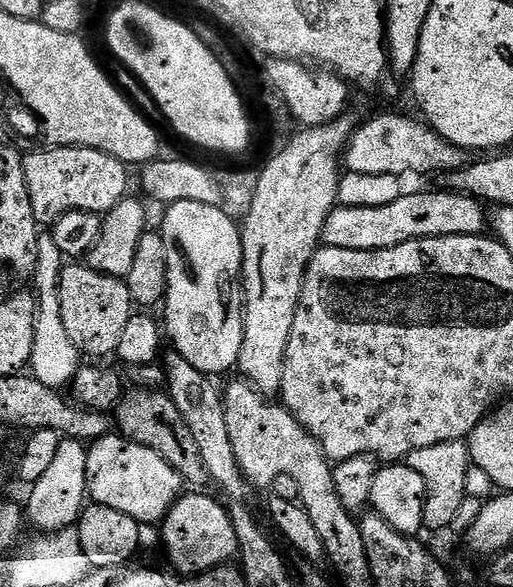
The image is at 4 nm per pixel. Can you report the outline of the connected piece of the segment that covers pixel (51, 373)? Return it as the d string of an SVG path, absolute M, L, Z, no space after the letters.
M42 232L38 235L38 266L34 270L32 279L35 285L38 299L38 320L36 322L36 340L32 344L32 356L30 357L29 369L40 384L50 386L52 389L61 391L62 386L69 387L80 365L80 355L72 340L68 340L68 332L64 329L64 316L60 316L60 292L58 281L62 275L64 256L60 248L56 248L56 240L53 233Z

